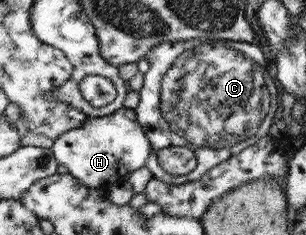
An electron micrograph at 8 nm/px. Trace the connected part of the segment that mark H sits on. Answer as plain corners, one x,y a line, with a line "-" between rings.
126,107
107,116
87,117
79,128
72,128
54,139
50,149
58,164
68,168
71,176
96,189
119,183
134,170
143,168
153,152
135,111

